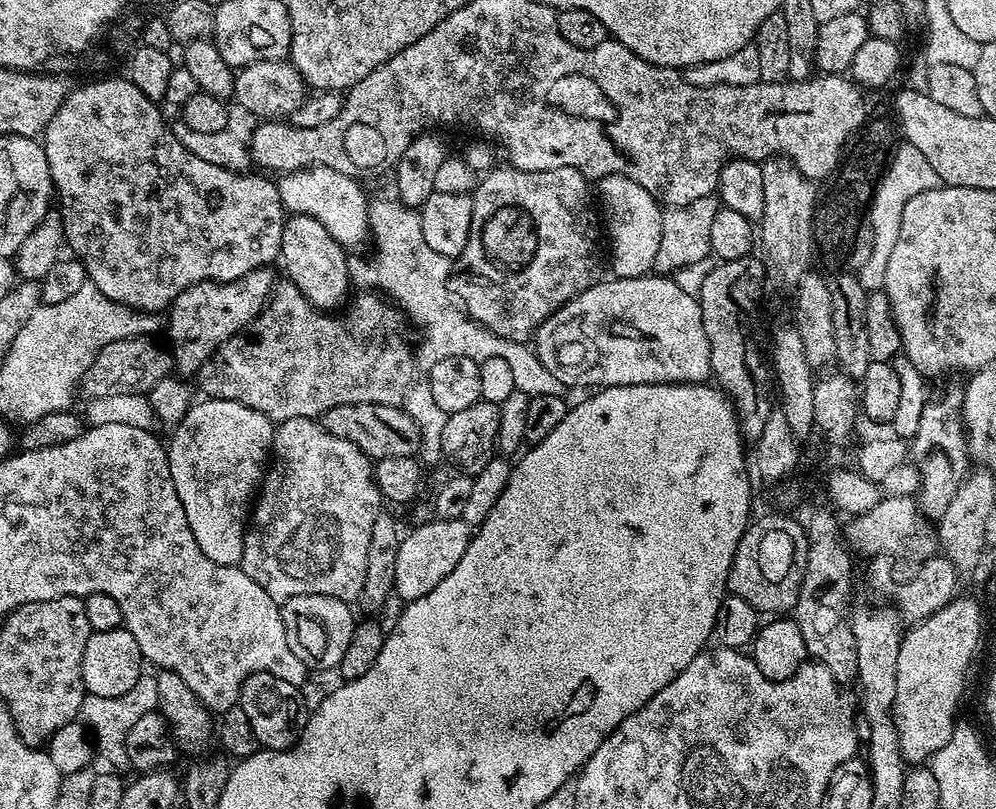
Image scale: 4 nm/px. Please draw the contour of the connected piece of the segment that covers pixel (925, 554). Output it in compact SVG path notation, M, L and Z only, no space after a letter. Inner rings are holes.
M884 496L874 510L851 517L842 535L853 553L861 552L867 558L888 554L884 552L905 552L912 562L925 562L938 552L937 529L921 512L919 503L913 497Z

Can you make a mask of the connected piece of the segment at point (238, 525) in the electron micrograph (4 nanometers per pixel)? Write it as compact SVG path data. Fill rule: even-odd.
M201 399L201 404L193 403L182 418L179 425L171 433L172 441L167 441L166 451L170 462L170 479L174 482L174 490L178 494L178 502L182 502L182 510L186 514L188 529L194 534L194 542L202 550L202 554L214 564L219 564L221 568L230 568L239 565L244 549L244 534L250 523L250 509L258 495L258 489L263 481L265 471L270 463L270 453L272 450L272 434L274 431L273 421L267 420L258 410L250 410L246 406L232 403L229 400L209 400Z

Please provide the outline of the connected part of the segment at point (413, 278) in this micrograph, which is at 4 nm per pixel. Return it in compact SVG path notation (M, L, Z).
M399 199L375 200L368 205L368 230L370 233L370 245L372 244L372 260L353 259L348 265L348 278L353 285L365 284L365 289L375 289L377 293L391 298L406 313L407 319L413 325L426 330L424 336L426 344L424 346L425 361L441 360L442 358L458 358L465 356L474 361L486 360L488 358L502 358L510 352L516 352L522 348L521 341L507 340L501 336L495 336L493 332L483 328L482 325L472 319L467 312L459 307L448 308L454 304L450 295L450 277L454 271L454 264L449 257L442 254L434 254L430 246L426 243L426 238L422 234L422 222L417 209L407 208L401 204Z

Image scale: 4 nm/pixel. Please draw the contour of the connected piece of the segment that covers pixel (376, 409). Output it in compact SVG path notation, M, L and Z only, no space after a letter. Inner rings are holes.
M351 404L334 406L322 417L324 429L365 452L375 462L382 458L406 458L420 451L420 428L403 407L383 408L377 404Z

